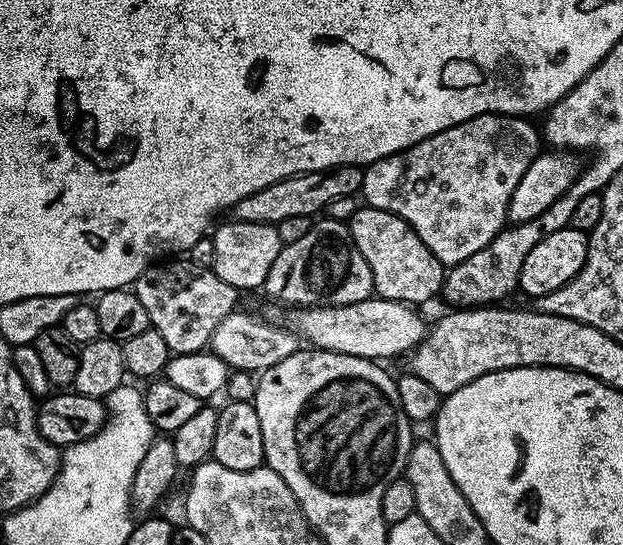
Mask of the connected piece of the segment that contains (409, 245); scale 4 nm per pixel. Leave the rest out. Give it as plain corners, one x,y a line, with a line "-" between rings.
360,205
347,220
347,225
354,237
354,245
358,245
358,253
362,253
362,257
366,257
366,265
370,265
372,290
379,298
421,305
441,294
446,274
444,264
430,253
430,249
426,249
426,245
422,245
422,237
418,237
402,217

